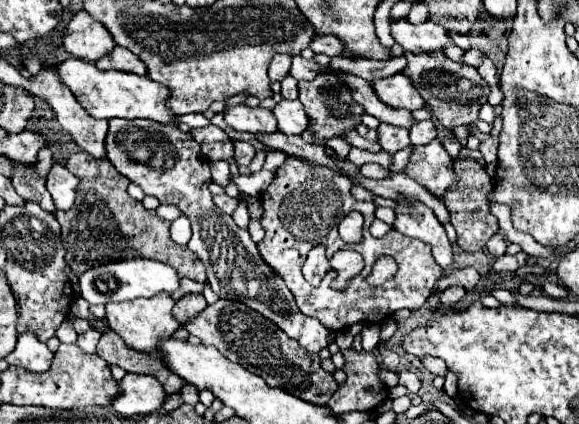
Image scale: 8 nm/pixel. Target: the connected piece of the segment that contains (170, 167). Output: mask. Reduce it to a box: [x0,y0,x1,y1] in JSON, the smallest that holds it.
[105,119,329,353]

